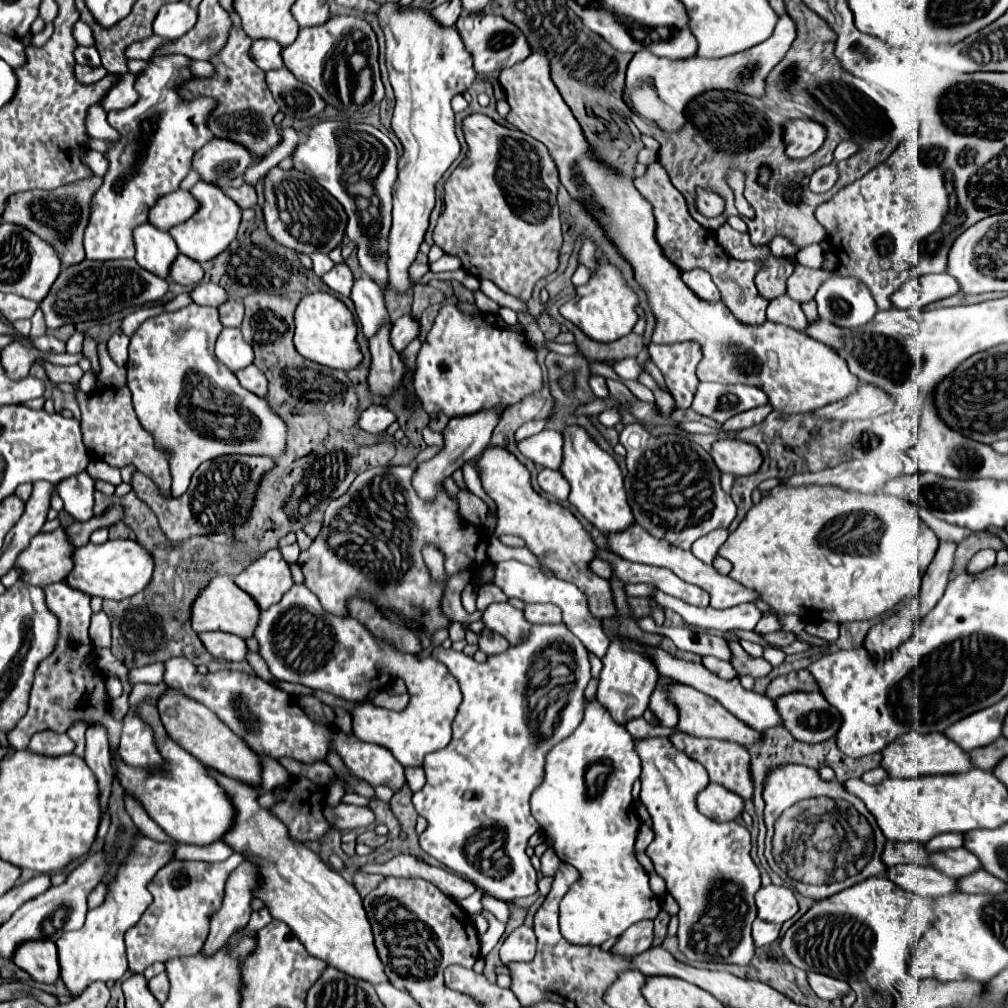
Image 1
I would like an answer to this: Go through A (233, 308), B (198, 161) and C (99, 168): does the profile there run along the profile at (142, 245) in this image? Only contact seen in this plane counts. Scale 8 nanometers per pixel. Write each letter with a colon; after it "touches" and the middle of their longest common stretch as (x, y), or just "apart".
A: apart
B: apart
C: apart

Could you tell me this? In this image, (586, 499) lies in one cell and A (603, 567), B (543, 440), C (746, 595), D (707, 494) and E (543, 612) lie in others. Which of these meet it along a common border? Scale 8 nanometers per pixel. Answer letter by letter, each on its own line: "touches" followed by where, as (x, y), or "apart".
A: apart
B: touches (562, 451)
C: touches (622, 530)
D: touches (628, 502)
E: apart

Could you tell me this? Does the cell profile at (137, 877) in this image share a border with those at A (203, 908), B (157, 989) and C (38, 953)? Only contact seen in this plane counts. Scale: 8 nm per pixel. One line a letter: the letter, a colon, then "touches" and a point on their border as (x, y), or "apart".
A: touches (142, 914)
B: apart
C: touches (57, 958)

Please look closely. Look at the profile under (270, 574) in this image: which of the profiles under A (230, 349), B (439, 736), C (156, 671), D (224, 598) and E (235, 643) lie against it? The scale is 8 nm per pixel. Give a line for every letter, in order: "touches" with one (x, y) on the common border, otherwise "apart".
A: apart
B: touches (279, 601)
C: apart
D: touches (247, 594)
E: apart

